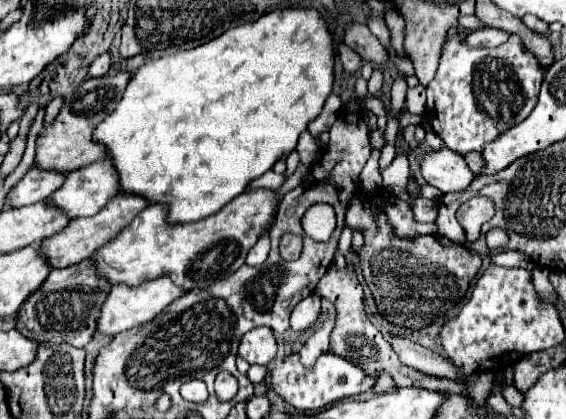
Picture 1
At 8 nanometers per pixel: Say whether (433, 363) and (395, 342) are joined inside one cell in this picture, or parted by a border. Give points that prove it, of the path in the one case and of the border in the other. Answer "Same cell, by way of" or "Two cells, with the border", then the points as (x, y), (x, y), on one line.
Same cell, by way of (414, 358)

